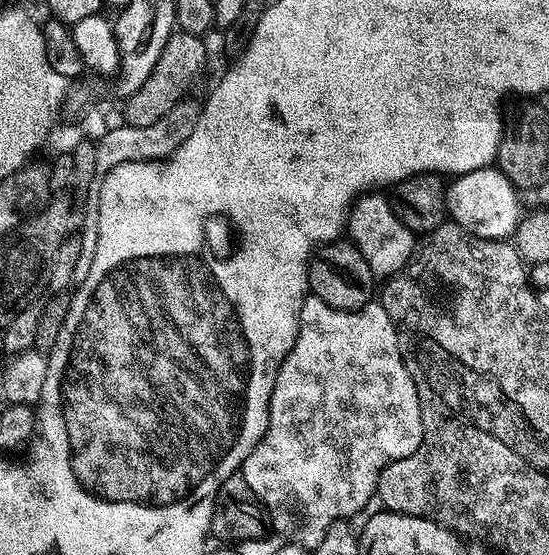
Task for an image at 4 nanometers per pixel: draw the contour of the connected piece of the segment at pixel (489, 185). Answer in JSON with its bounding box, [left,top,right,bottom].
[446,167,522,240]

